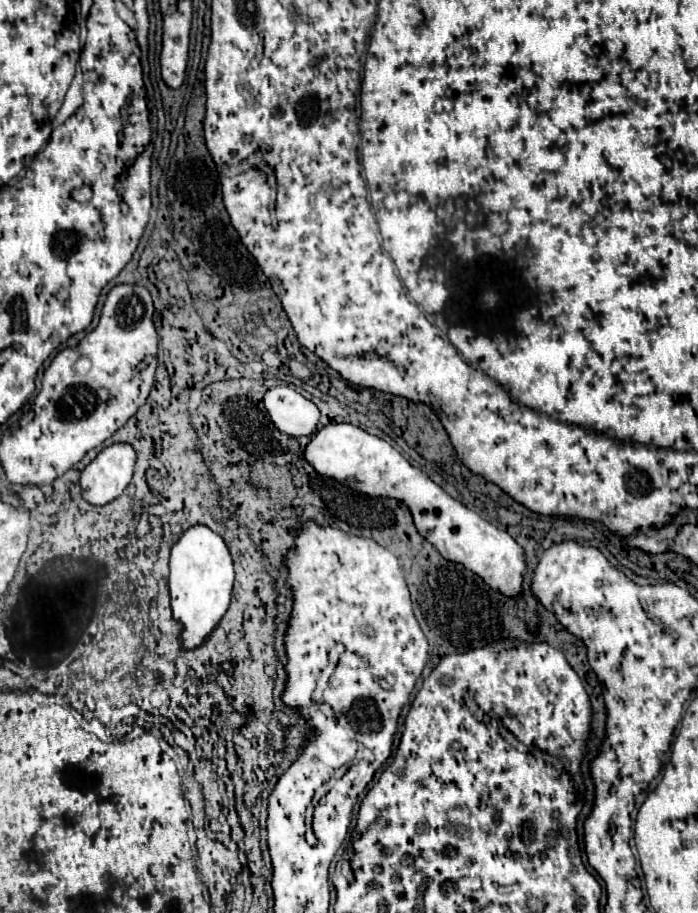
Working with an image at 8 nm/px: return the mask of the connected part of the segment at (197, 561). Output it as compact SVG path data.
M195 524L183 532L183 536L171 548L171 608L173 618L183 624L181 644L183 648L195 648L217 626L225 610L229 608L233 588L233 558L225 540L205 524Z

